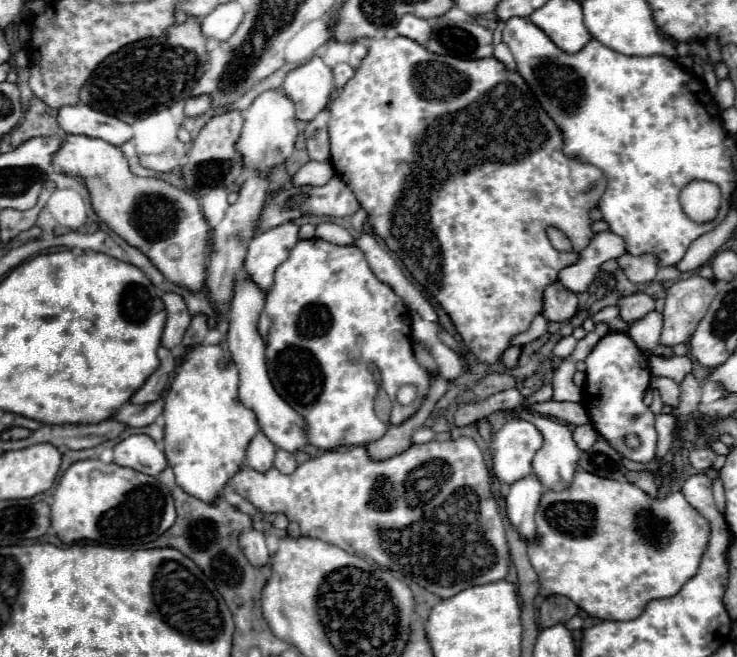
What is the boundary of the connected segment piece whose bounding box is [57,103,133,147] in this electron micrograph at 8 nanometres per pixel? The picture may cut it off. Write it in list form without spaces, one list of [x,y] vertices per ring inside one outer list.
[[[81,103],[61,107],[57,115],[57,123],[67,135],[97,137],[115,147],[121,147],[125,141],[133,137],[131,125]]]

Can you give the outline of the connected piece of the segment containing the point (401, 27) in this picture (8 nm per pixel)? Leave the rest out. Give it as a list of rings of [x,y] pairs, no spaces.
[[[405,15],[397,25],[397,33],[427,47],[427,41],[431,35],[431,23],[427,19],[415,17],[415,15]]]

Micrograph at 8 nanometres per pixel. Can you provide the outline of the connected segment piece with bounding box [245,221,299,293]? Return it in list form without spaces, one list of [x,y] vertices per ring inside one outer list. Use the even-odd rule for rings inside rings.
[[[289,221],[257,233],[251,239],[245,257],[245,273],[263,293],[271,291],[275,269],[289,257],[289,251],[299,241],[297,231],[299,227]]]

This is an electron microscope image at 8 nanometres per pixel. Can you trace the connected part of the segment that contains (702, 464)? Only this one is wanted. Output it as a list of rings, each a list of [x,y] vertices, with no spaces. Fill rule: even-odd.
[[[689,449],[689,463],[697,471],[705,471],[715,461],[715,453],[709,449]]]

